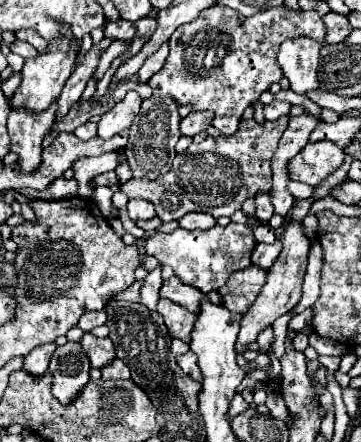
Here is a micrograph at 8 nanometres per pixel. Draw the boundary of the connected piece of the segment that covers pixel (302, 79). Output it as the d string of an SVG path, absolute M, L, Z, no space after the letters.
M294 37L280 45L278 63L294 93L304 95L306 91L318 87L316 71L320 47L322 45L318 41L312 41L308 37Z

